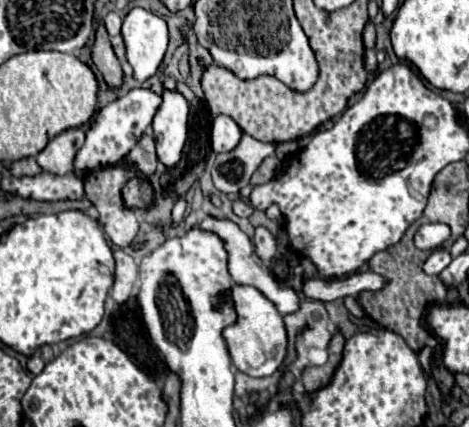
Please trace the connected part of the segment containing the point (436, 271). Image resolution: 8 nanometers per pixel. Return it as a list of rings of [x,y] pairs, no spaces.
[[[436,249],[436,251],[432,251],[432,255],[426,259],[424,271],[426,271],[428,275],[440,275],[440,273],[450,265],[450,261],[452,261],[452,255],[450,255],[448,249]]]

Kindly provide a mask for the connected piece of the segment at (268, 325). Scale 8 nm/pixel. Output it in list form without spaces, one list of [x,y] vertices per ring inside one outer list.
[[[234,285],[232,299],[236,305],[238,321],[234,327],[226,327],[222,333],[228,343],[232,363],[238,371],[250,377],[268,377],[284,363],[288,353],[288,333],[284,327],[284,319],[276,305],[272,305],[272,301],[268,301],[256,287]]]

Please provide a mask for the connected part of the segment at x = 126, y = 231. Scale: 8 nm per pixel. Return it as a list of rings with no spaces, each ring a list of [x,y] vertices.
[[[114,167],[92,171],[86,177],[86,197],[100,211],[98,219],[104,225],[104,231],[110,237],[110,241],[116,247],[126,249],[134,243],[140,231],[140,225],[136,221],[134,209],[128,209],[122,203],[120,189],[124,184],[116,181],[117,172],[115,172],[115,177],[112,177],[112,171]]]

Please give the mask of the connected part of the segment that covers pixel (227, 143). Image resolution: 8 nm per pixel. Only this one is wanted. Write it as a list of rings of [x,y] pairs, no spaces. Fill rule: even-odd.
[[[220,115],[214,119],[212,127],[212,149],[216,153],[228,153],[232,151],[242,137],[242,129],[226,115]]]

